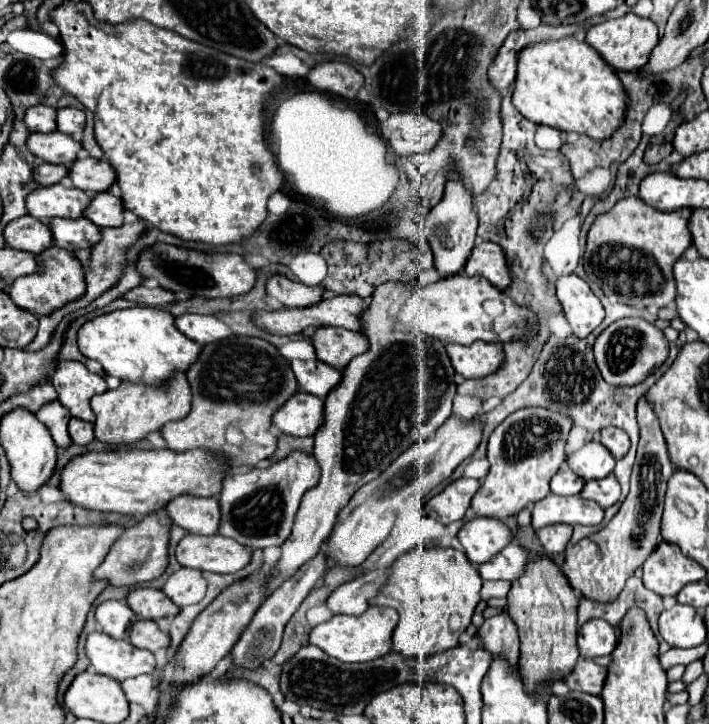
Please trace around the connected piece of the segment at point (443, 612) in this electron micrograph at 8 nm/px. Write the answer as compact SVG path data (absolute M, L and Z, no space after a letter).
M426 546L400 554L390 566L388 580L370 600L378 606L392 606L400 614L394 630L394 650L404 656L424 658L458 644L460 634L470 624L476 604L480 602L482 578L476 566L456 548Z

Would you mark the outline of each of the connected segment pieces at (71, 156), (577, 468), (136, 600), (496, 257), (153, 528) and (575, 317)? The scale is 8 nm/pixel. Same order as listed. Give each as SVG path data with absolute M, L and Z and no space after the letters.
M58 130L48 134L32 132L28 134L26 146L36 158L50 164L64 164L64 166L70 166L76 160L78 150L82 148L80 142L72 140L68 134L62 134Z
M596 440L588 442L580 450L568 456L568 466L584 480L598 480L606 478L614 470L614 456Z
M132 588L126 596L126 602L140 618L148 620L178 612L178 606L162 590L156 588Z
M494 242L476 244L474 250L470 252L466 264L464 264L464 272L468 276L486 278L498 290L506 290L508 284L510 284L510 274L508 274L508 268L506 268L504 252Z
M148 514L138 524L124 530L124 534L112 544L106 560L94 572L94 578L106 578L114 586L136 586L154 580L168 568L170 526L158 520L158 514Z
M560 276L556 280L556 292L574 336L584 338L602 322L604 306L580 276Z

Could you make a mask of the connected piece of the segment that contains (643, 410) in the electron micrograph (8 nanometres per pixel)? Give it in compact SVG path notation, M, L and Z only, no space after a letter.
M646 396L638 400L638 424L640 424L640 444L632 470L630 492L622 502L618 514L596 534L582 538L578 544L566 550L566 562L562 572L570 580L570 586L580 590L584 596L598 602L610 602L624 588L628 576L644 564L646 556L654 552L660 538L660 516L664 506L666 482L674 472L670 462L666 440L658 422L658 416Z

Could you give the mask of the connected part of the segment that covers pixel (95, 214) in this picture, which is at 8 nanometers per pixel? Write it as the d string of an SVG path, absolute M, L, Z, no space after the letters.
M100 192L90 200L88 208L84 210L84 216L96 226L120 226L124 224L122 200L108 192Z

